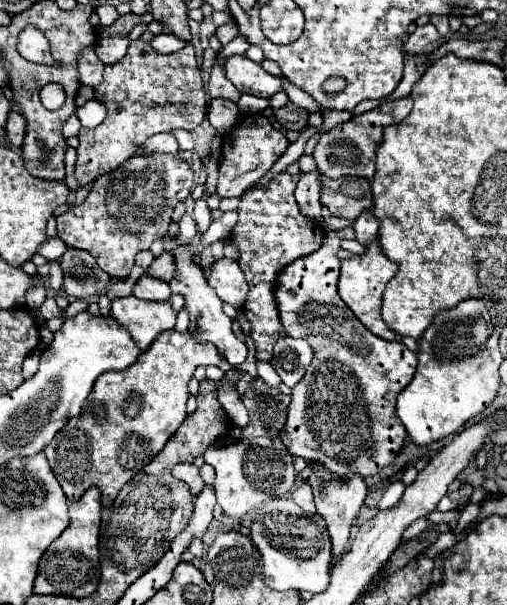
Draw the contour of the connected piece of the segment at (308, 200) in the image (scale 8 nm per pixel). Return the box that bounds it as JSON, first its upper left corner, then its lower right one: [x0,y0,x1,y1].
[295,171,321,221]

